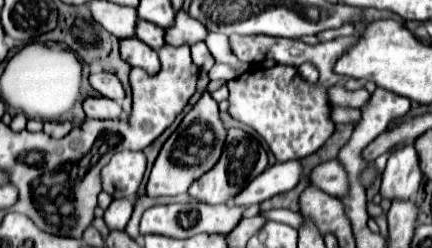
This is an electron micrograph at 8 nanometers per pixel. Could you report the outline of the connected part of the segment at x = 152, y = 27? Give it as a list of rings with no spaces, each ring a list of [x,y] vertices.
[[[140,20],[140,22],[138,22],[136,36],[138,36],[144,44],[148,44],[150,48],[154,48],[154,50],[160,50],[160,48],[166,44],[166,42],[164,42],[164,30],[162,30],[160,26],[156,26],[156,24],[146,22],[146,20]]]

